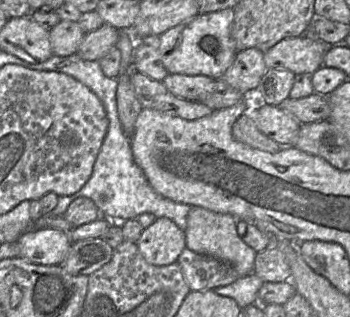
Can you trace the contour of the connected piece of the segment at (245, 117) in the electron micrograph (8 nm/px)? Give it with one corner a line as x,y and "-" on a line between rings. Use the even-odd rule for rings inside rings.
250,111
244,113
234,122
232,135
235,140
241,143
269,153
277,153
283,148
283,146
267,137
257,128

